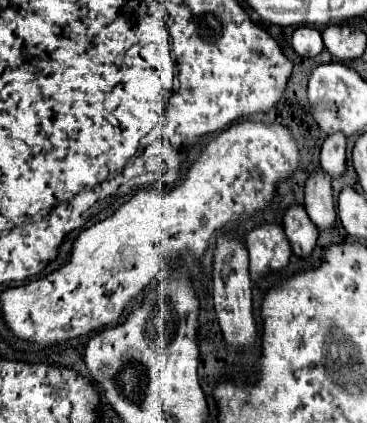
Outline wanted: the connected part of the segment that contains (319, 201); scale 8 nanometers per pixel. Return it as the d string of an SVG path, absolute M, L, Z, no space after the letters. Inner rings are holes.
M317 168L309 180L305 182L305 210L315 222L319 230L325 230L333 226L335 222L335 204L333 204L333 194L331 194L331 176L323 170Z

